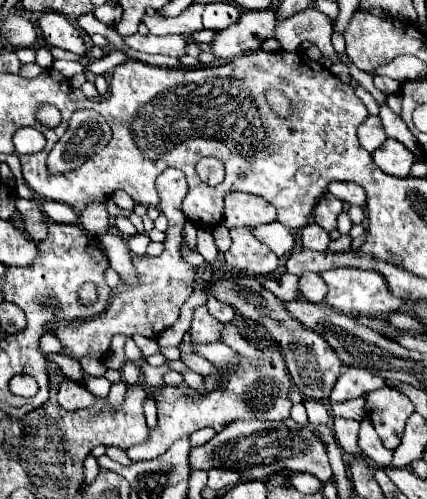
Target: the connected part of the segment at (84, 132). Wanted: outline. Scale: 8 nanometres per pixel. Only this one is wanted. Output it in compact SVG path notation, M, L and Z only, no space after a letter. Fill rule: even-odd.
M77 110L69 120L67 132L53 146L47 158L49 174L71 172L93 154L103 150L111 140L111 128L105 118L93 110Z

